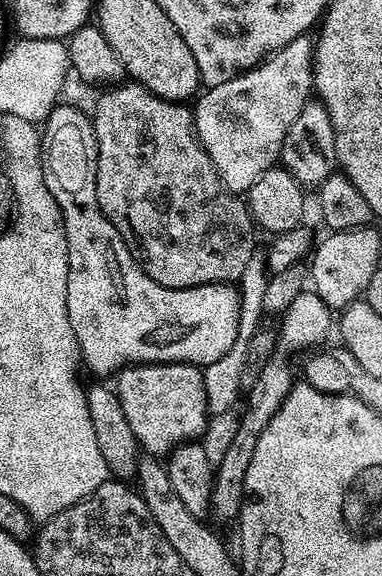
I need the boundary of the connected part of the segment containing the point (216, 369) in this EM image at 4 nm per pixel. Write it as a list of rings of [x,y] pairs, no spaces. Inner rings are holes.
[[[253,254],[250,262],[246,262],[246,270],[242,270],[238,281],[238,291],[240,293],[240,321],[238,322],[238,338],[218,362],[207,365],[203,369],[204,385],[206,386],[206,398],[208,399],[208,410],[213,417],[220,416],[223,412],[228,412],[236,404],[236,399],[241,399],[242,389],[240,379],[242,378],[242,366],[244,359],[248,356],[248,340],[256,333],[257,328],[261,327],[260,316],[265,315],[262,306],[262,297],[266,294],[268,285],[269,271],[266,267],[266,260],[263,255]]]

